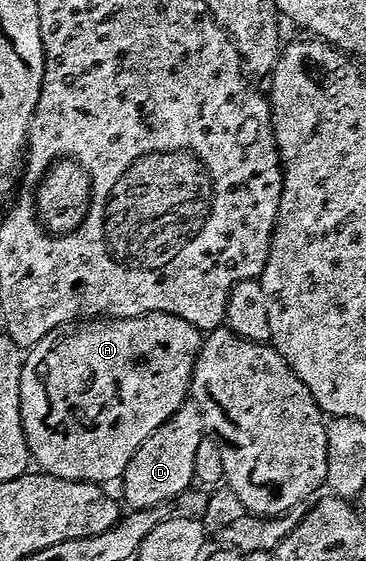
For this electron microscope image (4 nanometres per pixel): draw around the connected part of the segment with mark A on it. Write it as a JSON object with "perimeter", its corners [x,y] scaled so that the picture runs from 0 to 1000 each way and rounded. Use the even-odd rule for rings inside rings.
{"perimeter":[[[374,561],[366,569],[303,569],[298,565],[249,565],[232,572],[205,572],[197,576],[169,576],[153,586],[142,586],[96,619],[79,620],[68,627],[60,643],[60,663],[55,665],[55,736],[60,738],[60,756],[71,774],[71,791],[82,802],[90,824],[107,825],[112,838],[131,847],[150,847],[167,854],[219,854],[240,861],[290,865],[298,854],[331,856],[339,836],[350,822],[361,822],[361,807],[393,793],[393,786],[492,722],[511,717],[519,701],[519,674],[530,645],[541,635],[541,624],[552,619],[555,592],[538,583],[527,583],[514,572],[503,572],[478,561]]]}

